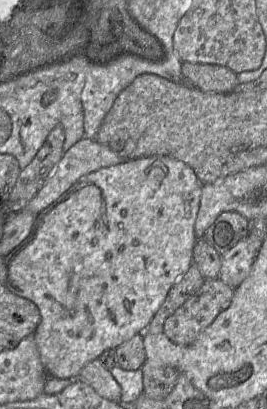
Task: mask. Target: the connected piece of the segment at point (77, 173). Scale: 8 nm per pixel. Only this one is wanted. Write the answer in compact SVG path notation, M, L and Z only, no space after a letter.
M83 138L65 151L54 173L50 176L42 189L26 205L25 209L38 215L65 195L82 177L101 168L117 165L124 161L125 159L122 156L108 146L98 143L95 139Z

